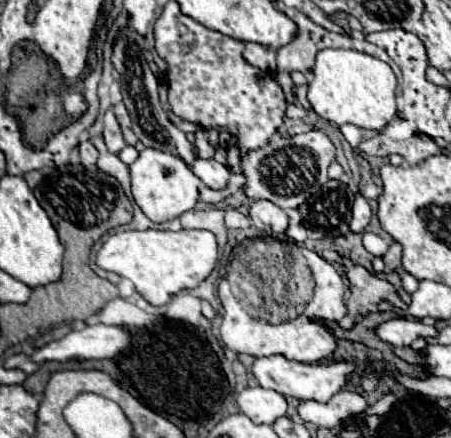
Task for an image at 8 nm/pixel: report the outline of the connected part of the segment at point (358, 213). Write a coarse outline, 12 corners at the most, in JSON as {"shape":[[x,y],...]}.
{"shape":[[359,194],[353,204],[349,230],[363,234],[371,216],[371,206]]}

